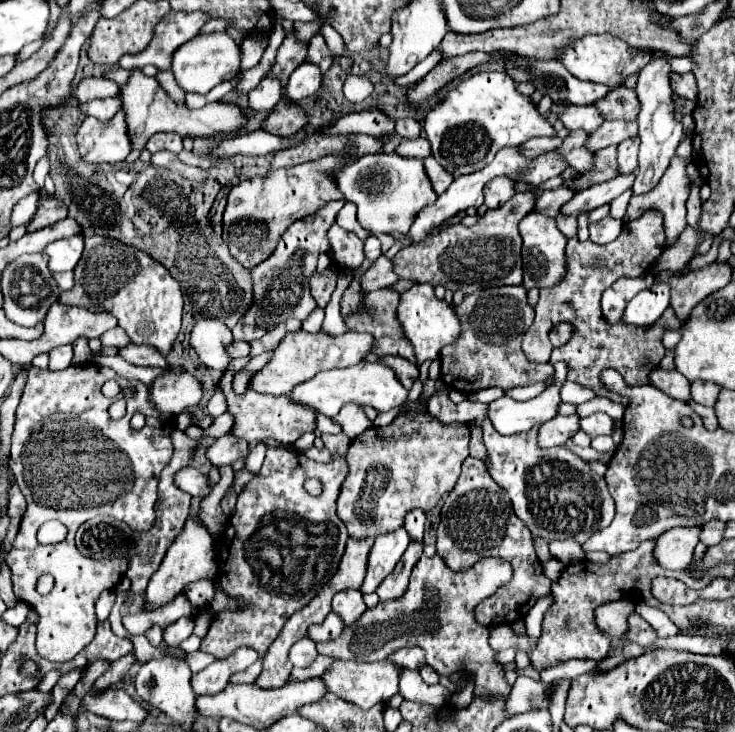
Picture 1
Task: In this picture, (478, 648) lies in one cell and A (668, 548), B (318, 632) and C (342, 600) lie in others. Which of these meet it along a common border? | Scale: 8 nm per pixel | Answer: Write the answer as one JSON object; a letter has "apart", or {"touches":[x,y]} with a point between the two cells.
{"A":"apart","B":{"touches":[331,638]},"C":{"touches":[357,619]}}

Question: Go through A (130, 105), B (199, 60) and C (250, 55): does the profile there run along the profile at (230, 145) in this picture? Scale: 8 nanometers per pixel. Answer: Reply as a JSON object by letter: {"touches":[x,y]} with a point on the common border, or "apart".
{"A":{"touches":[225,138]},"B":"apart","C":"apart"}

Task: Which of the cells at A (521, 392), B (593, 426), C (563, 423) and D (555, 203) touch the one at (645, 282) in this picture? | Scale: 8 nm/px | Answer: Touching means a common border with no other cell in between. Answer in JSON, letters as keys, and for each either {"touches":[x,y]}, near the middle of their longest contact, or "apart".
{"A":"apart","B":"apart","C":"apart","D":"apart"}

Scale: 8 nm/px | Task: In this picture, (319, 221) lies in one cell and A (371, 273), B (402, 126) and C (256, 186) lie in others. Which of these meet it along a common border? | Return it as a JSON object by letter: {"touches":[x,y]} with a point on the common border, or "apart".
{"A":"apart","B":"apart","C":{"touches":[289,227]}}

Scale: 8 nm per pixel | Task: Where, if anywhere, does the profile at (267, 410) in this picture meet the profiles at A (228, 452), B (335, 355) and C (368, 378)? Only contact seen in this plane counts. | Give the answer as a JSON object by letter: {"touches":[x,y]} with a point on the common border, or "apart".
{"A":{"touches":[240,438]},"B":{"touches":[266,393]},"C":{"touches":[302,405]}}

